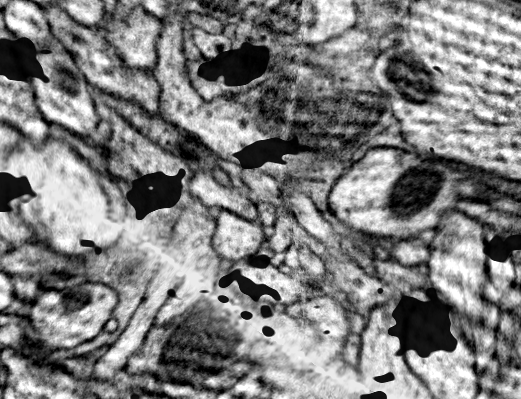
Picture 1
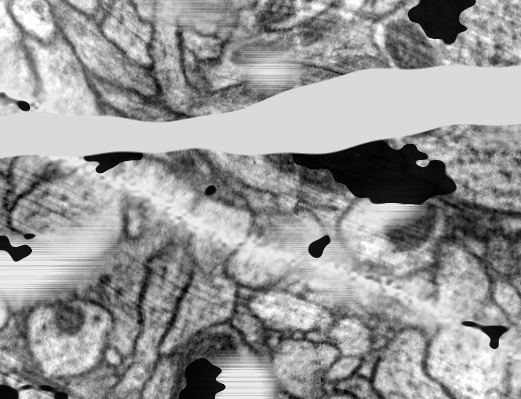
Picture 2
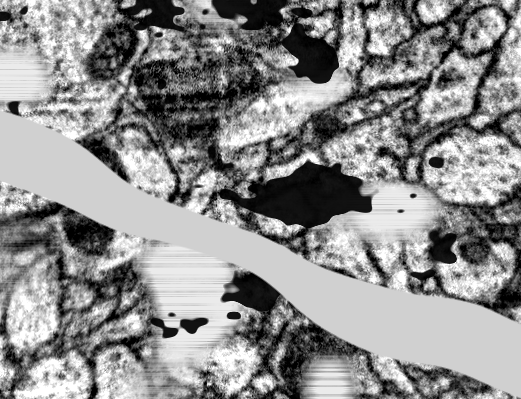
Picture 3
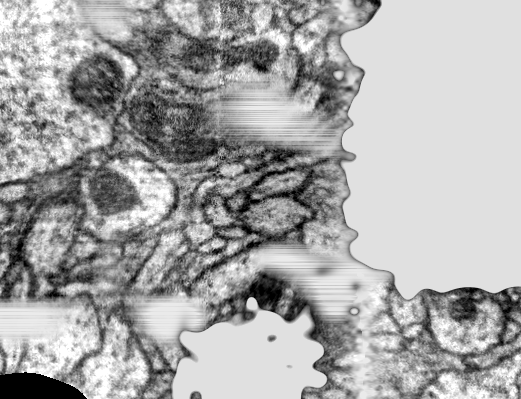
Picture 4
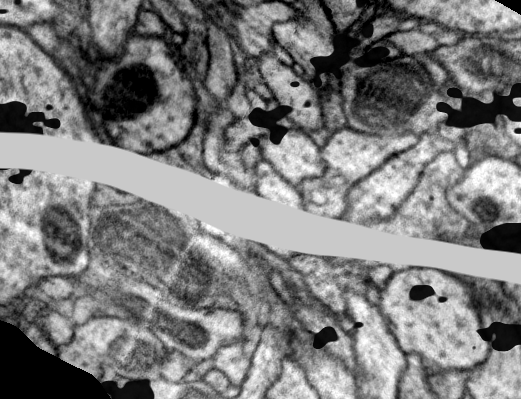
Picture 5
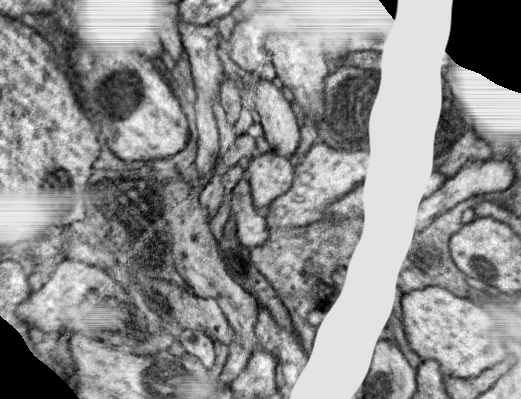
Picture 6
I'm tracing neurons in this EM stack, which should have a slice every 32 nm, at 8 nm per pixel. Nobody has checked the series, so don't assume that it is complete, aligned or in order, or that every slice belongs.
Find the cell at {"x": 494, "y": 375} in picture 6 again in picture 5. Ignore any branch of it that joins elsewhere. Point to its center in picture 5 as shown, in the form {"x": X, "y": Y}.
{"x": 447, "y": 388}

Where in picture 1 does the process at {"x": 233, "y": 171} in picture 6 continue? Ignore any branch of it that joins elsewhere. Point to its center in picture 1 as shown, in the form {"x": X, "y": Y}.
{"x": 266, "y": 211}

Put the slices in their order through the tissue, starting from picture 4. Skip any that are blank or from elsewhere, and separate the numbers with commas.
4, 5, 2, 3, 1, 6

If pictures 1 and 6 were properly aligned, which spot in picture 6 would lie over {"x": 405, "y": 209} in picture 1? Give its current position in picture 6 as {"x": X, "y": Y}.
{"x": 134, "y": 83}

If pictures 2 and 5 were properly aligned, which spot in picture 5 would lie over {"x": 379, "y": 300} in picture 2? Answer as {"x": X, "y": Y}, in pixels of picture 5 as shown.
{"x": 216, "y": 47}

